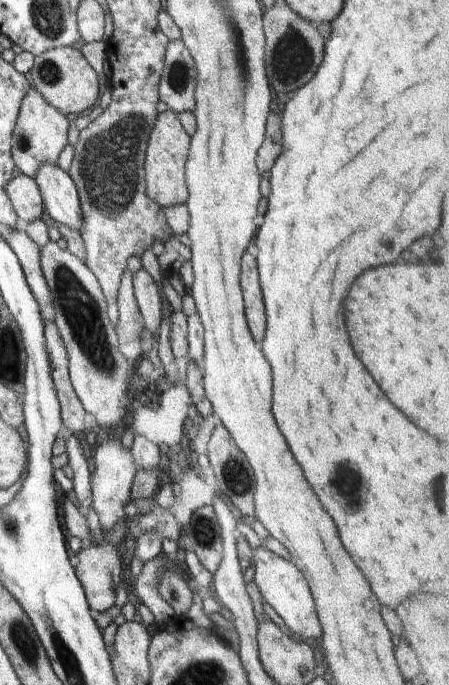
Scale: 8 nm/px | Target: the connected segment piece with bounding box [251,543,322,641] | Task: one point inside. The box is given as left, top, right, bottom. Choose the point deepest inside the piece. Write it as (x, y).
(281, 584)

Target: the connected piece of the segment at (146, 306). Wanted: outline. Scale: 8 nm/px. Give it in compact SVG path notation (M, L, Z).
M144 267L133 274L134 300L140 315L143 328L152 334L159 332L162 314L162 298L158 292L158 286Z

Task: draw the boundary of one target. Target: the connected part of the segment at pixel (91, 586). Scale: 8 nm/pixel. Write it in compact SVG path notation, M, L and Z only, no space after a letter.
M88 543L77 552L78 566L74 572L82 584L88 606L97 612L106 612L114 606L116 590L122 578L121 558L114 544Z

